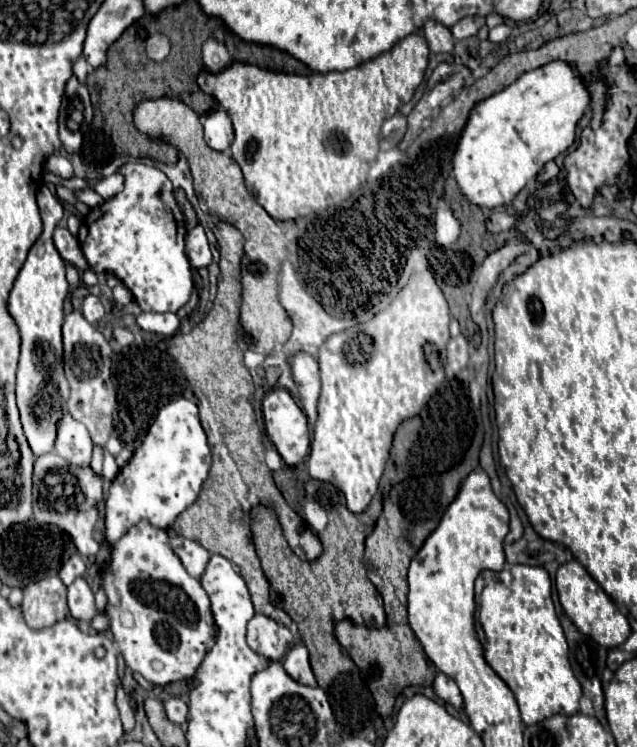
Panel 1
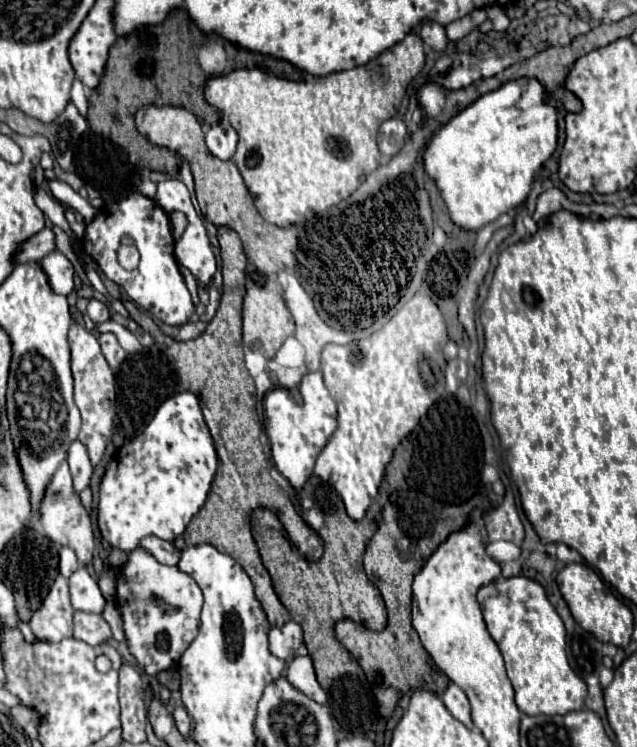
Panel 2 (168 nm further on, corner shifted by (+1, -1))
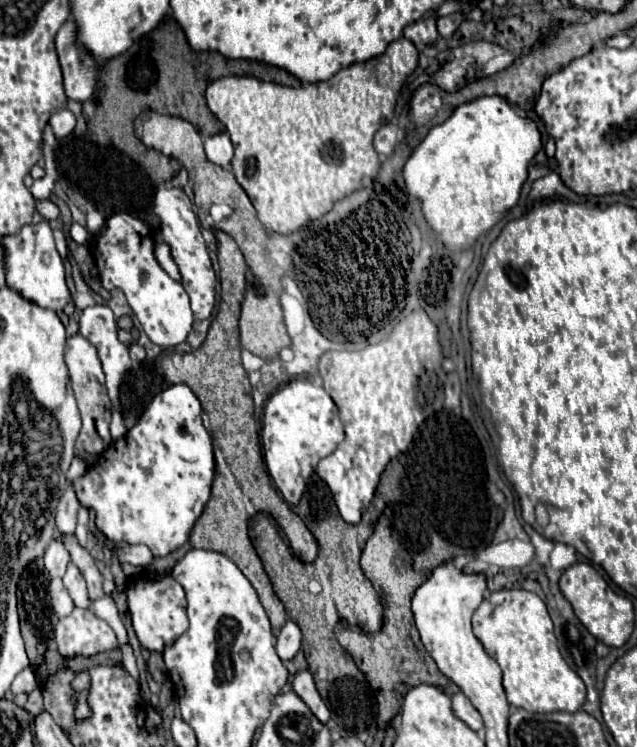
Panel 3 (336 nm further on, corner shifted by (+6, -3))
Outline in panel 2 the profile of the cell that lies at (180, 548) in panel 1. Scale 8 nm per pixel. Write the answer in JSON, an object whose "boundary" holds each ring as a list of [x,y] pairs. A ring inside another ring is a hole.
{"boundary":[[[148,536],[148,538],[144,538],[140,542],[140,546],[146,548],[162,564],[168,564],[168,566],[176,566],[178,564],[180,550],[168,540],[162,540],[162,538],[156,538],[156,536]]]}

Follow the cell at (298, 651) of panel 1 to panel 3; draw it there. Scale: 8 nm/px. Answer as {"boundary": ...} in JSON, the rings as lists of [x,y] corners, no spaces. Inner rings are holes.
{"boundary":[[[303,670],[303,672],[297,672],[295,674],[295,680],[293,680],[293,690],[299,698],[303,698],[303,702],[311,708],[311,712],[317,716],[319,722],[327,724],[329,720],[329,708],[325,706],[323,698],[319,696],[317,688],[315,688],[315,682],[313,682],[313,674]]]}

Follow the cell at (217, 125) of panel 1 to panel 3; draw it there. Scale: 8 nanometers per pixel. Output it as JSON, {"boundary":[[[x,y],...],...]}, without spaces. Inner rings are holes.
{"boundary":[[[221,132],[221,134],[215,134],[215,136],[207,138],[205,140],[205,154],[213,164],[229,170],[231,168],[231,158],[233,158],[233,144],[229,140],[229,134]]]}

